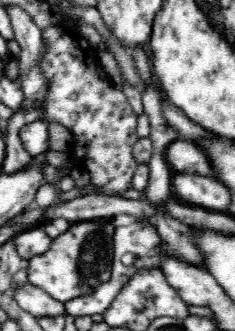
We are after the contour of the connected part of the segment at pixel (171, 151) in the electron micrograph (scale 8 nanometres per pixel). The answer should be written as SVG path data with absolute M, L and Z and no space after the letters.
M175 141L166 150L166 163L175 174L200 175L216 179L208 155L190 141Z

